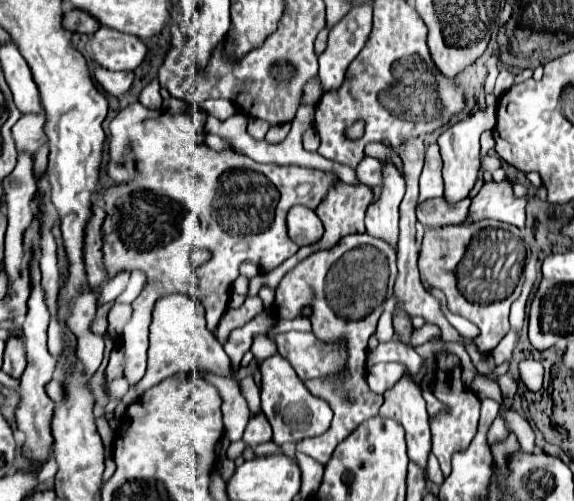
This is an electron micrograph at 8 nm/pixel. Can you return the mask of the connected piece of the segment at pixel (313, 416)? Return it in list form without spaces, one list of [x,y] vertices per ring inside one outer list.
[[[280,354],[264,360],[260,372],[262,372],[262,410],[274,430],[274,442],[278,446],[286,442],[296,444],[306,436],[322,434],[330,426],[332,420],[330,406],[326,406],[324,400],[308,392],[308,388],[298,378],[294,368]]]

